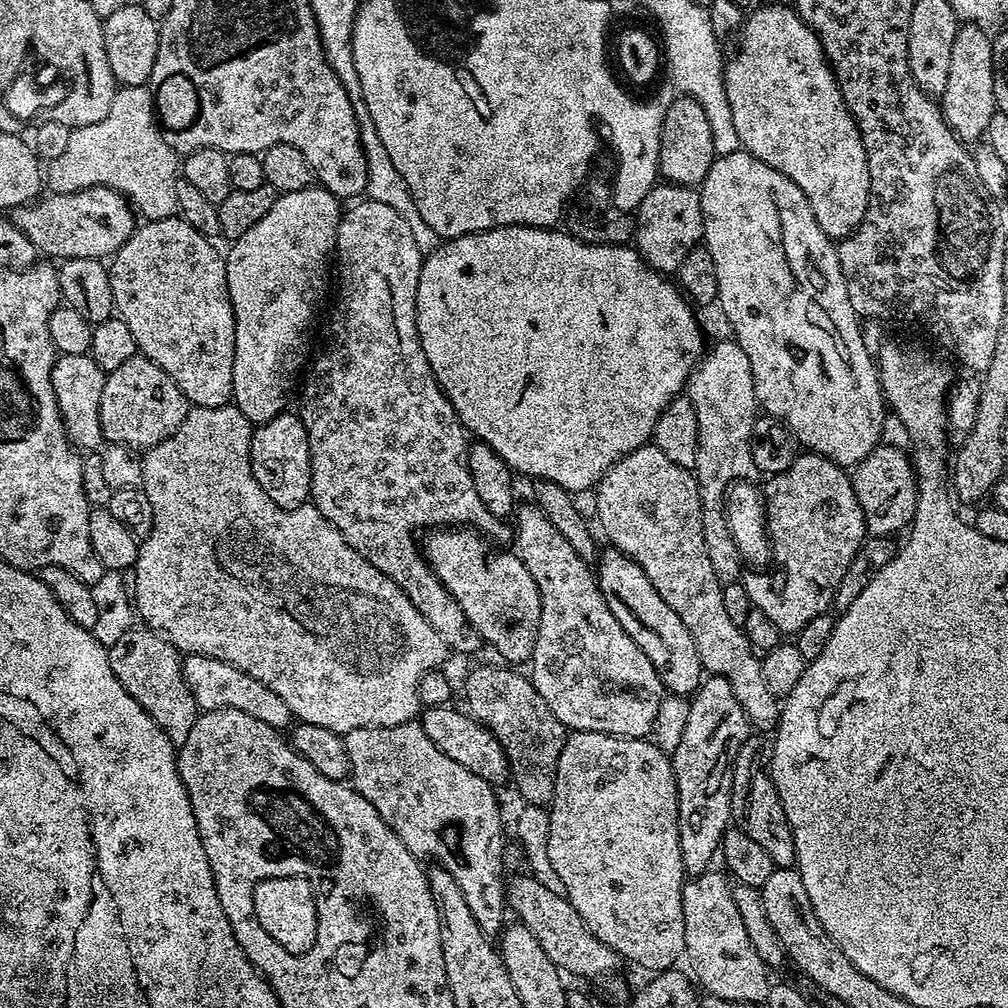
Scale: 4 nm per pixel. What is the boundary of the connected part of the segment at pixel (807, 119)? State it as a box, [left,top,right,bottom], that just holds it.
[724,4,870,242]

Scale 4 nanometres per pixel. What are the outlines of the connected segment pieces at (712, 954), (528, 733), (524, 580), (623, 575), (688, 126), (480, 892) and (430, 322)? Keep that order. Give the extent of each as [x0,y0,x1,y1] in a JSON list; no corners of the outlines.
[[682,870,770,1006],[464,666,566,806],[422,526,540,666],[596,550,702,697],[658,95,716,186],[342,722,506,937],[416,226,706,494]]

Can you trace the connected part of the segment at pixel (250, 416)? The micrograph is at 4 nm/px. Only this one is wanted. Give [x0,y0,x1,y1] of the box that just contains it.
[226,187,341,426]

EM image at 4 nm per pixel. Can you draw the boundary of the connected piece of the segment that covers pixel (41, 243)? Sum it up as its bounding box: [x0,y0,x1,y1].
[10,186,138,261]

